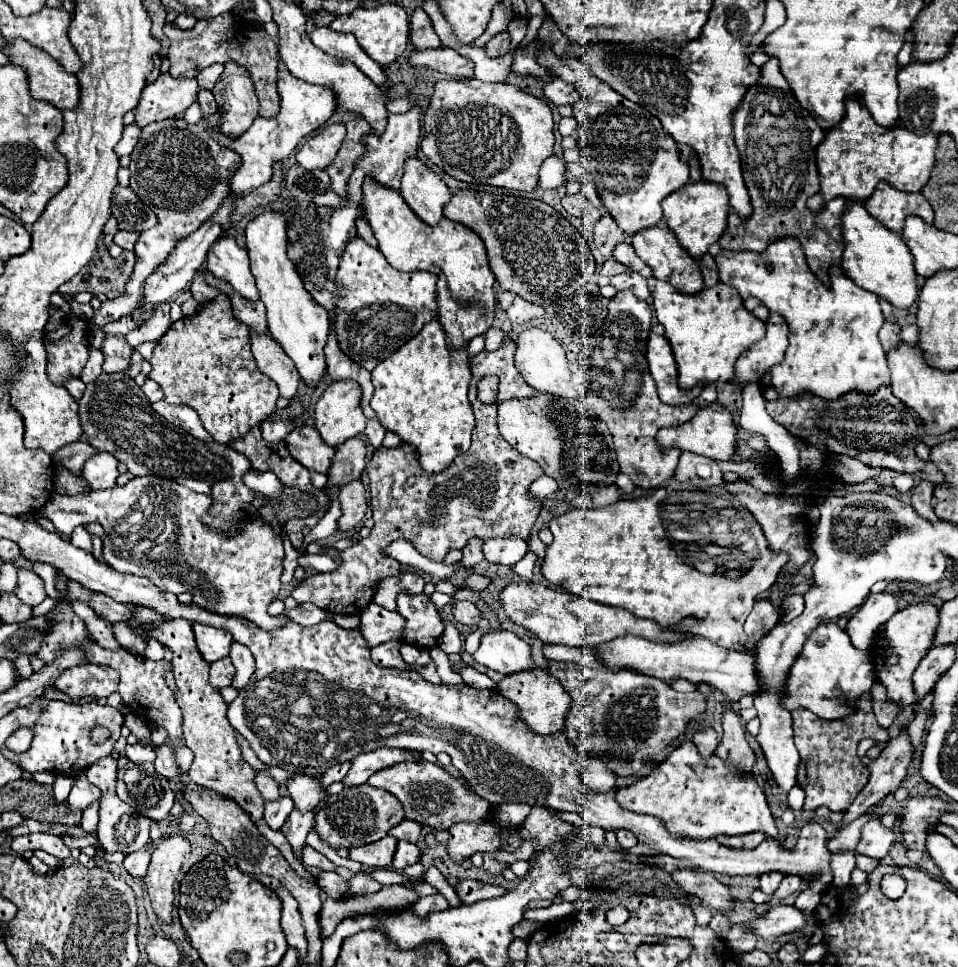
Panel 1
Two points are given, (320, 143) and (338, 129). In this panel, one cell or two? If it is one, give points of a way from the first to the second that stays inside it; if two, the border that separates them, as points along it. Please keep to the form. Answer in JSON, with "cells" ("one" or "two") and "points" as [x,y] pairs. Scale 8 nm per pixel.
{"cells":"one","points":[[332,140]]}

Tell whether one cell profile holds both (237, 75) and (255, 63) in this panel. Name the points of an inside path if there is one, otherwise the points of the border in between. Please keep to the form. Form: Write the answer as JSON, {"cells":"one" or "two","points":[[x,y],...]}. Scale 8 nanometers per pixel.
{"cells":"two","points":[[224,65],[226,61],[231,59],[241,63],[241,66],[247,68],[250,72],[255,85],[255,92],[259,99],[260,115]]}

